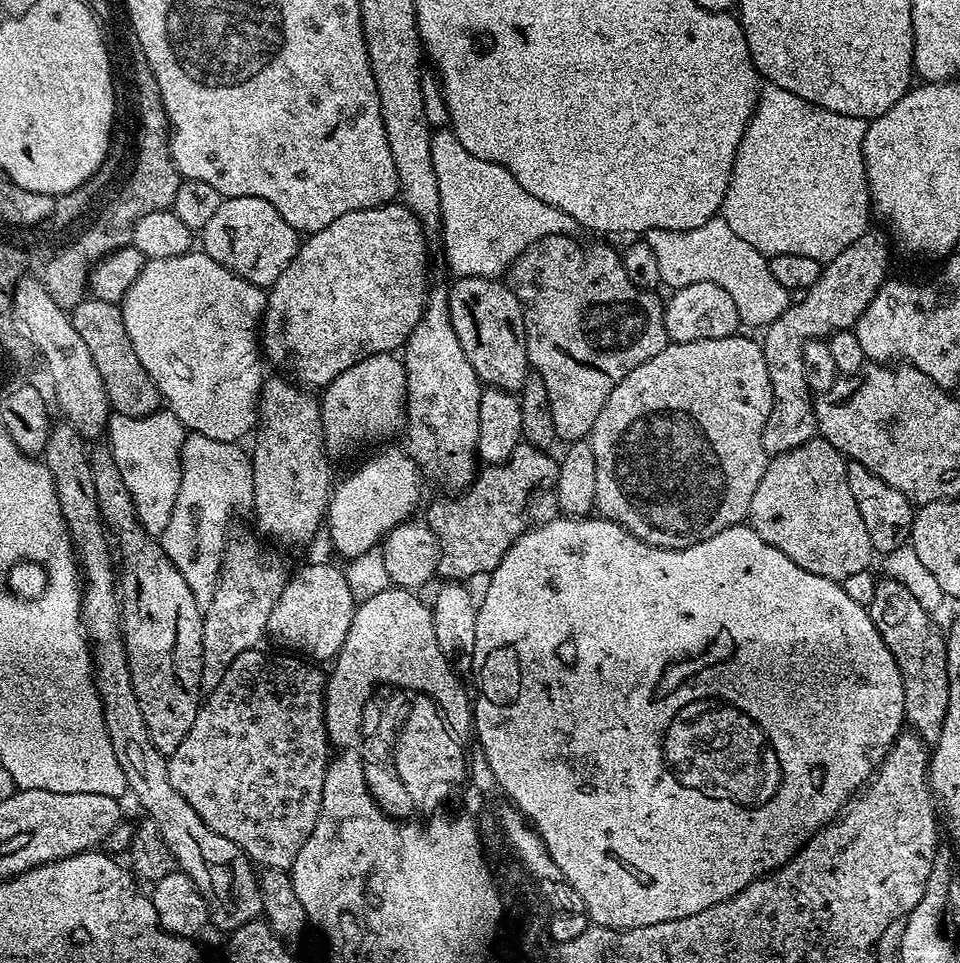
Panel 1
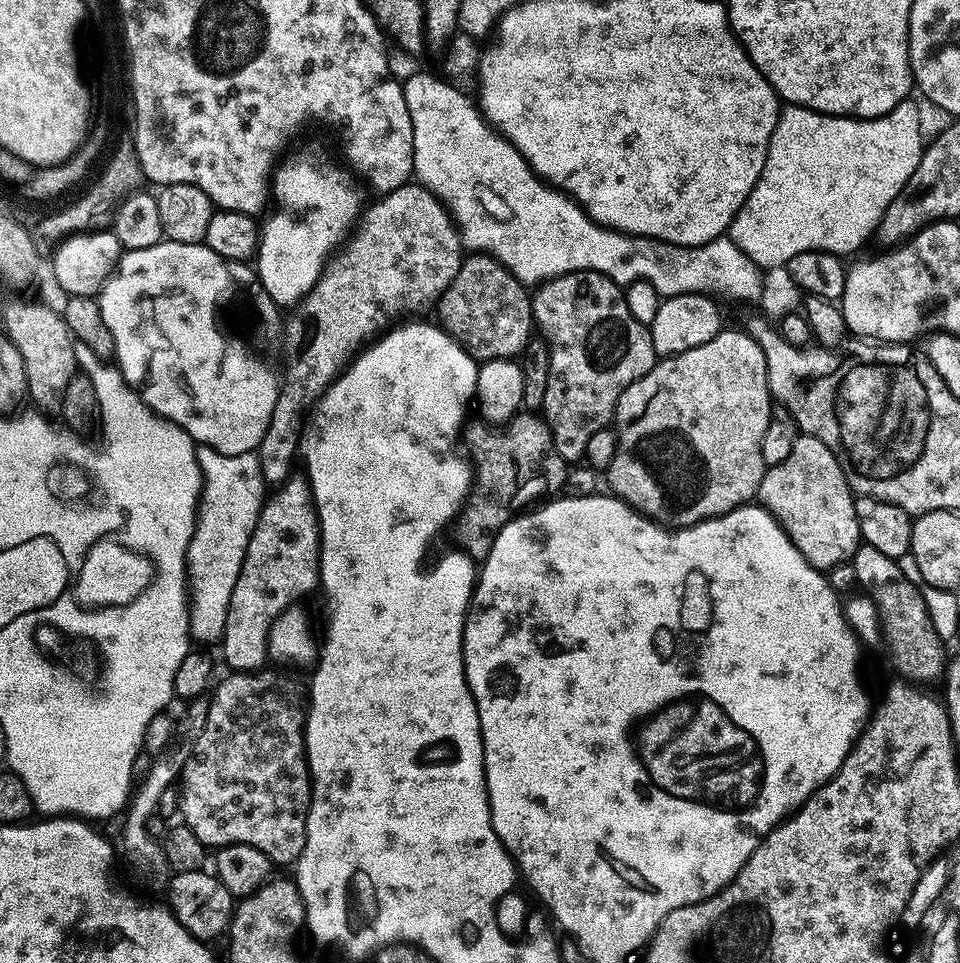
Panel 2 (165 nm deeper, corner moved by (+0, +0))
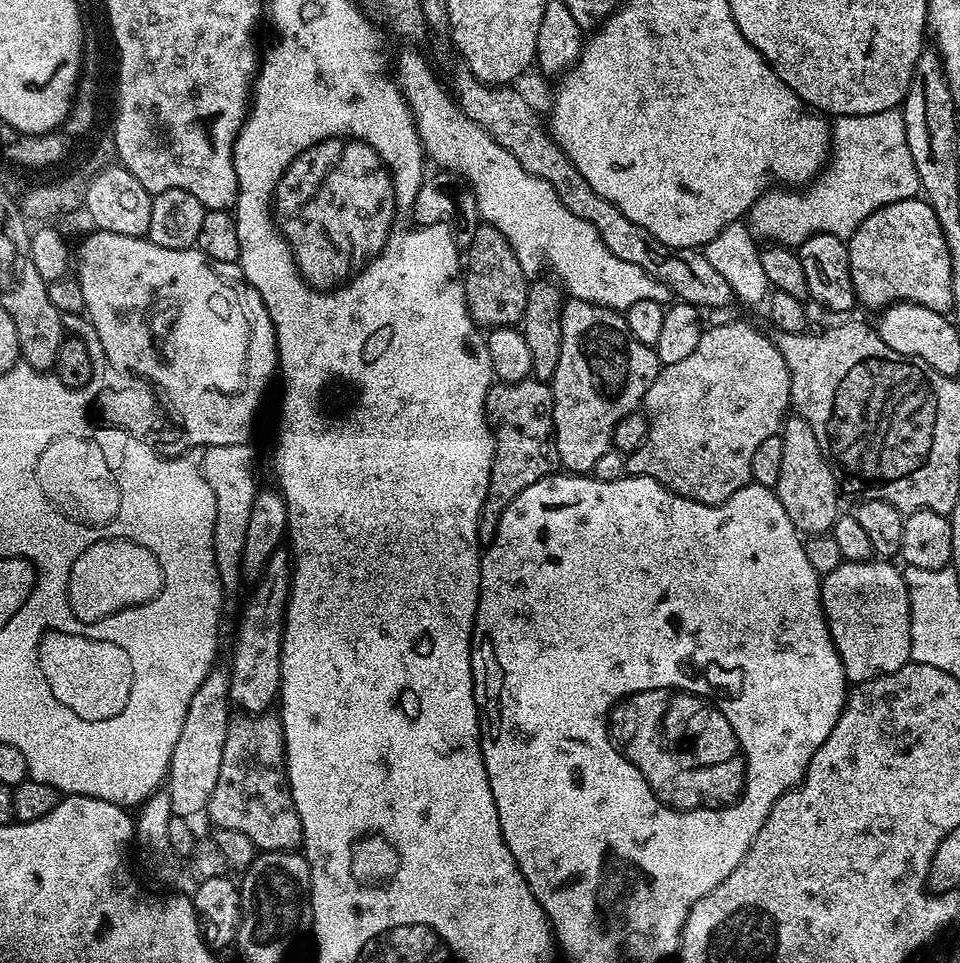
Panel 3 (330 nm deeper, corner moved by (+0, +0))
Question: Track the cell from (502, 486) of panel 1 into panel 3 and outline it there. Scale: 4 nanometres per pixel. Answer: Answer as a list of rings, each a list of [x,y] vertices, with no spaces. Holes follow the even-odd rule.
[[[529,378],[513,384],[493,383],[486,394],[484,410],[488,413],[492,437],[496,439],[490,486],[480,513],[479,537],[488,542],[496,535],[496,523],[506,506],[510,506],[526,486],[534,486],[534,482],[553,475],[561,467],[561,462],[554,434],[552,389],[545,381]]]

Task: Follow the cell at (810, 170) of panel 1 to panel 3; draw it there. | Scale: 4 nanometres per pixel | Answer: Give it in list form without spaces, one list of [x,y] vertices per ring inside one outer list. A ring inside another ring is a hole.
[[[899,107],[882,110],[878,114],[837,116],[830,128],[830,155],[820,175],[803,190],[765,192],[748,209],[746,223],[754,237],[785,246],[799,246],[814,234],[830,234],[847,241],[858,230],[858,226],[862,226],[862,222],[874,214],[874,210],[890,206],[890,202],[917,199],[921,192],[918,171],[915,170],[910,146],[907,145],[906,122]]]

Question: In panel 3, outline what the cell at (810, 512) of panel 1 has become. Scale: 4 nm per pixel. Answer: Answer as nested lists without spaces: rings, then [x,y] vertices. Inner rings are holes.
[[[789,415],[779,435],[782,438],[782,474],[778,474],[774,491],[782,502],[782,510],[790,514],[790,522],[794,522],[797,532],[801,534],[819,536],[831,533],[841,511],[840,500],[836,497],[838,481],[818,446],[818,438],[814,438],[814,430],[810,430],[810,422],[800,415]]]

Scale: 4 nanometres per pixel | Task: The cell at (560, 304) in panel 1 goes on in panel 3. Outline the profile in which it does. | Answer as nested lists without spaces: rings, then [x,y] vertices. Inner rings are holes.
[[[575,298],[565,303],[562,310],[562,355],[558,358],[558,370],[554,370],[550,387],[554,402],[556,449],[561,465],[569,473],[588,474],[593,471],[598,458],[612,448],[614,426],[618,426],[626,414],[643,405],[644,395],[650,390],[654,378],[658,378],[661,367],[655,347],[638,342],[617,309]]]

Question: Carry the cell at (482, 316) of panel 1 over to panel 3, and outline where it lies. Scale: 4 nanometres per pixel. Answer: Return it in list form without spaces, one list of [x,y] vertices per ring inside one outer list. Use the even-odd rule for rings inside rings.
[[[481,223],[476,233],[470,237],[469,244],[472,245],[468,252],[466,248],[466,267],[462,275],[468,313],[471,314],[472,321],[484,330],[519,325],[524,319],[530,280],[525,276],[522,266],[518,266],[518,258],[510,242],[506,242],[502,230]]]

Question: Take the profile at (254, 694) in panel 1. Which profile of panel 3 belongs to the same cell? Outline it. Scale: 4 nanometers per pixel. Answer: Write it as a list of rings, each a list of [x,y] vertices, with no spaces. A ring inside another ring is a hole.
[[[275,711],[236,714],[229,719],[222,766],[214,794],[210,794],[207,816],[213,829],[238,830],[260,852],[290,852],[303,845],[302,822],[294,806],[284,762],[284,727]]]

